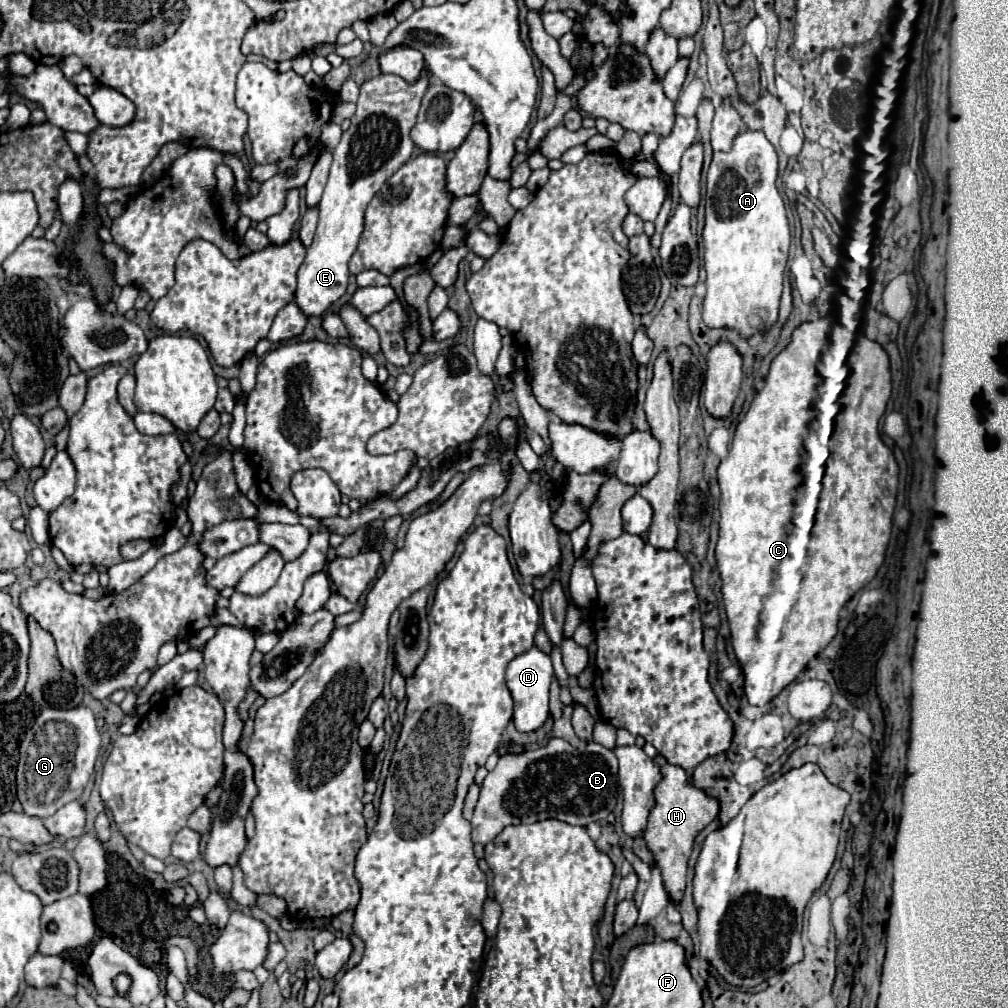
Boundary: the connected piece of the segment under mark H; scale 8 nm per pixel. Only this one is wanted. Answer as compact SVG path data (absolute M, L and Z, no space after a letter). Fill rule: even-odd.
M662 754L654 756L654 762L660 766L662 780L654 788L654 808L648 816L648 826L644 830L646 848L654 856L654 864L660 870L664 890L668 892L672 902L682 900L686 888L686 866L694 848L694 838L700 830L704 830L720 812L718 800L704 790L692 784L692 778L684 768L668 764Z

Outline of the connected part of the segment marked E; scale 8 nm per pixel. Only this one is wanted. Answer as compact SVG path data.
M422 72L416 84L408 84L406 80L400 80L392 74L380 74L362 84L352 124L348 132L342 134L340 144L332 150L334 162L322 200L318 204L318 230L296 276L298 288L294 302L304 316L322 316L346 292L350 276L348 260L356 252L356 244L364 230L364 208L380 190L380 186L410 160L414 150L410 130L416 124L420 100L426 88L428 72Z

